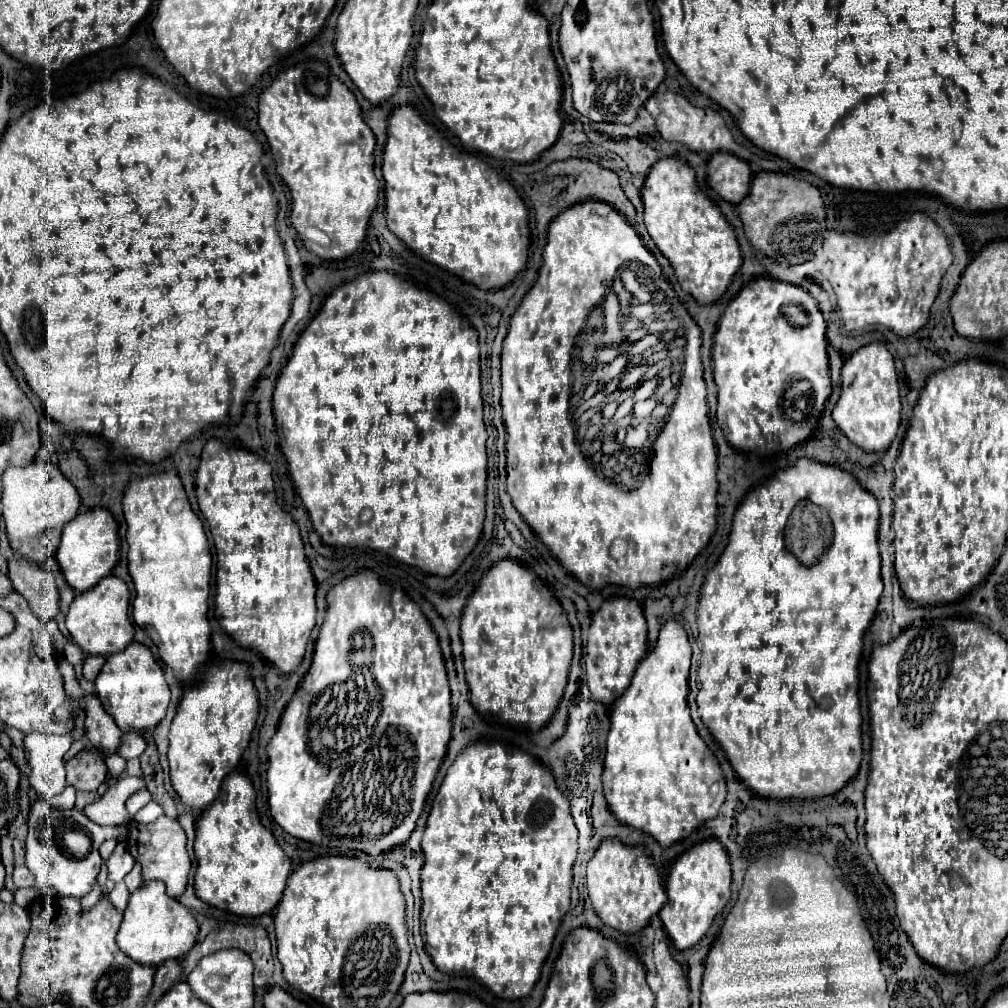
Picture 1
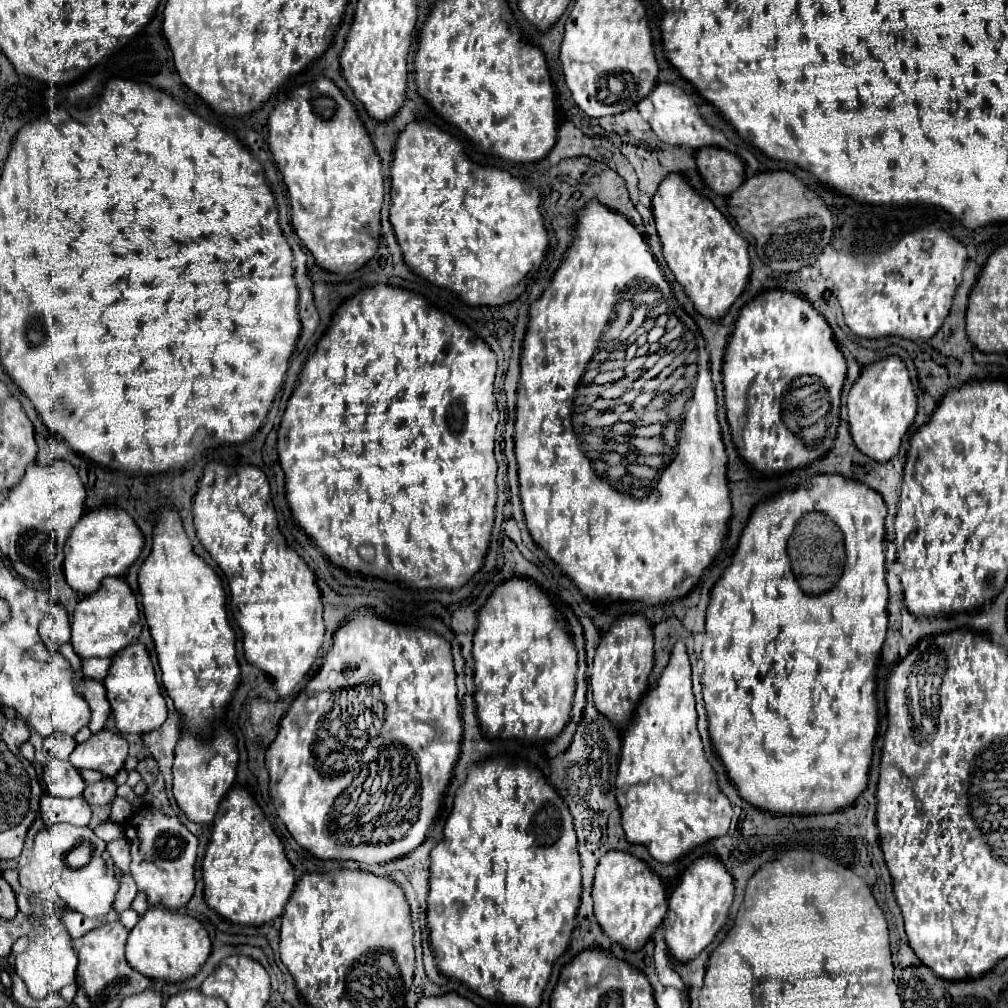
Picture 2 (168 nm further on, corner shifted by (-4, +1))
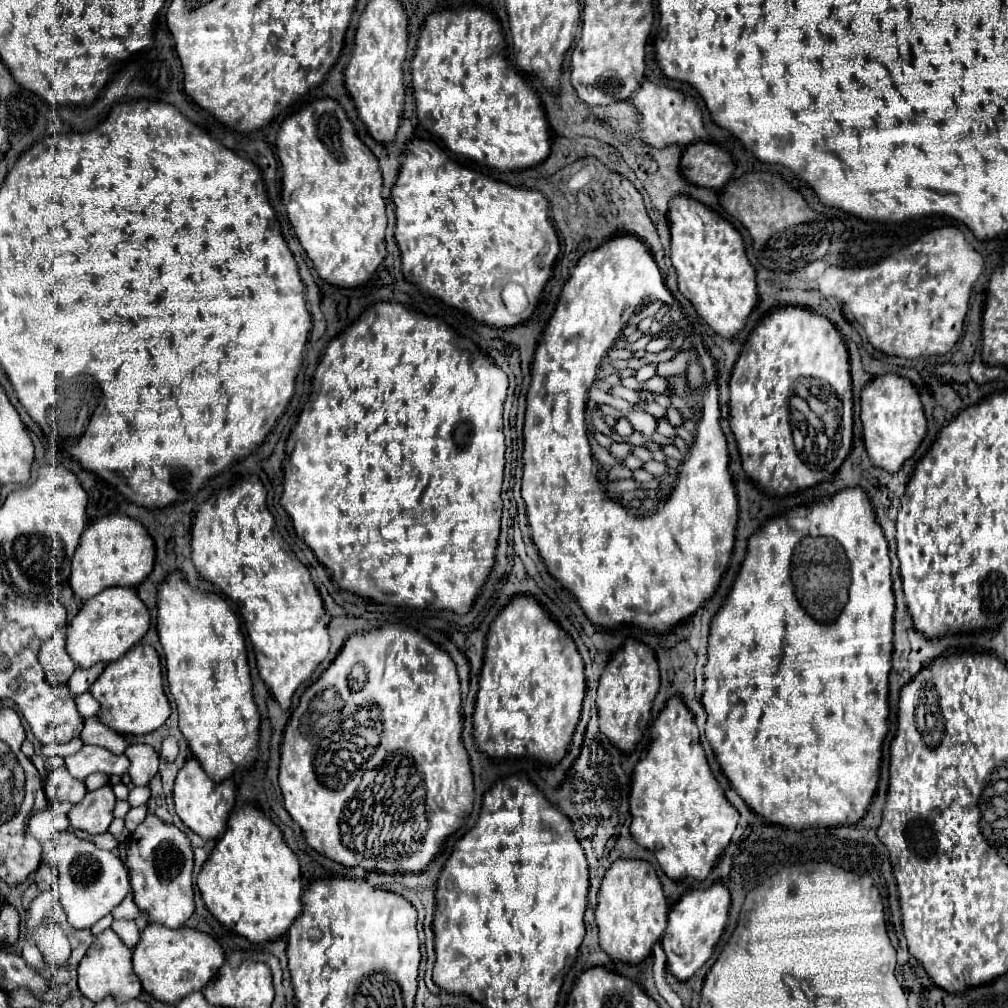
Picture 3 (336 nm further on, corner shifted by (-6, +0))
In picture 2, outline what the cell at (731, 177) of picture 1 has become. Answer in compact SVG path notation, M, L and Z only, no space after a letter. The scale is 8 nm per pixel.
M720 147L698 151L696 165L708 187L724 197L734 193L746 179L742 159Z

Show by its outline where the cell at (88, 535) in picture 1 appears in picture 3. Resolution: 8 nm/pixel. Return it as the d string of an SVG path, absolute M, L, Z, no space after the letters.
M102 516L94 520L72 558L70 586L80 600L90 600L94 594L108 586L128 586L136 588L146 580L154 568L154 540L148 530L130 516Z

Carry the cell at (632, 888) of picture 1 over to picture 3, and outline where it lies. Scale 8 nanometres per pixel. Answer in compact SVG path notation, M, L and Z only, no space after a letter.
M622 860L614 862L602 880L602 890L598 892L598 908L596 908L596 924L600 930L600 948L618 962L624 964L640 964L652 952L652 946L660 942L666 924L668 924L668 900L664 896L662 884L654 872L654 868L644 860Z

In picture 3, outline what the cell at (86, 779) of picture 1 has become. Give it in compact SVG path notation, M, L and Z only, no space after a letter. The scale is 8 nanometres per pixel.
M102 786L94 792L86 792L86 796L70 810L70 826L74 830L84 830L90 836L104 834L114 820L114 806L116 798L112 786Z

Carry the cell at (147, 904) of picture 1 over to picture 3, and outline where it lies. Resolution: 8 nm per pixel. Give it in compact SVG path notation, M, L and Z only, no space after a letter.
M150 924L142 930L142 940L134 948L132 964L150 996L164 1004L178 1004L184 996L204 990L224 964L224 952L220 944L204 932L192 928L172 930L162 924Z

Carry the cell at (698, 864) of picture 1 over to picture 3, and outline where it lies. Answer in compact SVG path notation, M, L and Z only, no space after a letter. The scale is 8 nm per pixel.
M716 882L710 890L686 892L674 904L674 908L668 914L668 928L662 938L662 948L668 958L668 970L674 978L682 982L690 980L712 956L728 922L728 910L730 910L730 892L720 882Z

